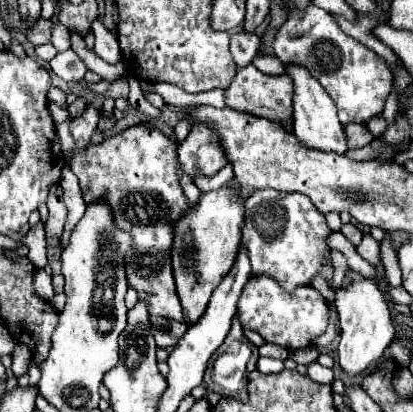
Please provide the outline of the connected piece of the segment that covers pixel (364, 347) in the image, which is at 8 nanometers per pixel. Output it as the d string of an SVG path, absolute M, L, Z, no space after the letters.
M369 279L353 283L349 289L339 289L335 293L335 307L343 329L337 347L339 365L345 373L359 375L373 367L385 355L389 343L395 337L395 329L391 325L391 309L387 305L385 293L379 289L375 281Z

